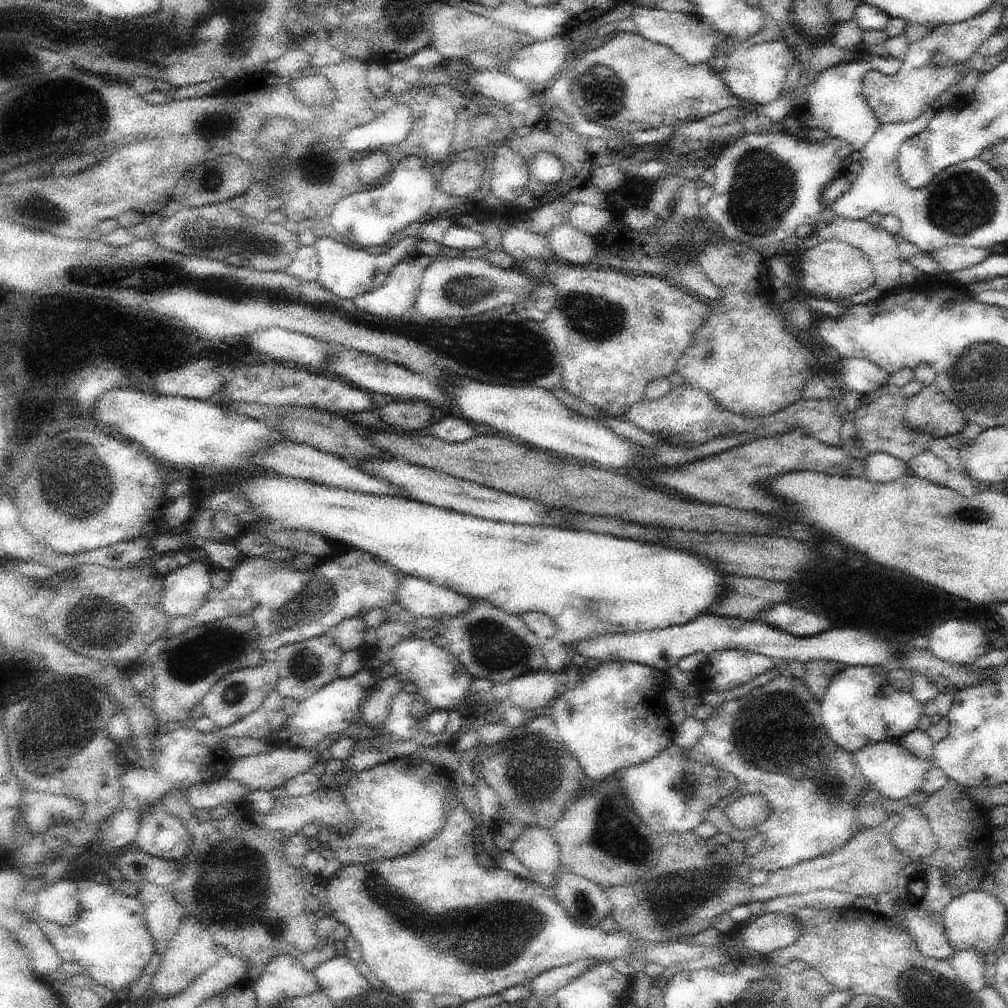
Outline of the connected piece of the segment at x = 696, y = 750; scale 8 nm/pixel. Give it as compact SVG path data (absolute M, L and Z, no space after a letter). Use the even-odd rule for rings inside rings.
M779 674L763 686L755 687L750 693L730 700L716 707L715 713L704 721L706 732L696 746L684 749L688 760L698 760L720 770L730 772L738 778L738 790L723 798L716 806L708 810L707 820L717 831L728 834L731 840L750 840L759 833L766 834L766 847L756 854L751 863L752 868L774 872L792 868L801 862L834 854L861 831L858 818L858 802L870 785L870 780L858 770L854 756L826 732L821 717L821 706L808 690L803 678L794 678L789 674ZM752 794L762 794L770 803L770 816L761 826L740 831L728 820L726 808L735 799Z

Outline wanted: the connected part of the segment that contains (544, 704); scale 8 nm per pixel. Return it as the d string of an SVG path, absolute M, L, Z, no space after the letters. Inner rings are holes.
M530 670L510 681L509 699L514 706L532 712L553 706L561 690L552 671Z

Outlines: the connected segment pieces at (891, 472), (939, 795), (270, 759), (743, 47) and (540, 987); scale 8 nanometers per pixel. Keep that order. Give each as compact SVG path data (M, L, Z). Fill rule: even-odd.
M875 452L864 460L864 478L882 484L902 478L907 469L906 462L888 453Z
M948 779L948 784L929 795L928 800L920 807L924 818L928 820L938 848L927 861L938 867L947 877L947 882L954 897L968 891L980 889L982 878L987 873L992 848L992 830L994 828L989 817L989 809L968 795L969 788L956 784Z
M280 746L276 750L272 750L270 754L255 754L246 758L233 760L226 770L226 780L234 780L238 784L244 784L248 788L248 792L254 790L274 790L284 786L290 778L297 774L310 771L312 766L320 759L320 754L317 752L308 752L305 748L286 748Z
M739 40L727 44L726 69L721 76L734 96L751 104L770 104L777 100L784 88L788 72L796 60L796 53L786 45L786 40L765 41L759 44Z
M584 958L584 960L547 970L540 976L533 978L531 986L535 994L534 1005L544 1004L544 1000L548 1000L560 988L570 984L578 976L582 976L590 966L596 966L596 964L602 964L602 962L604 960L600 960L600 958Z

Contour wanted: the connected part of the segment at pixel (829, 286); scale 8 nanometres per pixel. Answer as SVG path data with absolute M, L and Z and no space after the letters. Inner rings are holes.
M836 239L821 242L812 250L808 250L804 254L802 266L804 266L806 288L816 292L824 300L835 300L842 303L844 298L864 292L875 283L874 266L872 266L870 258L859 248Z

